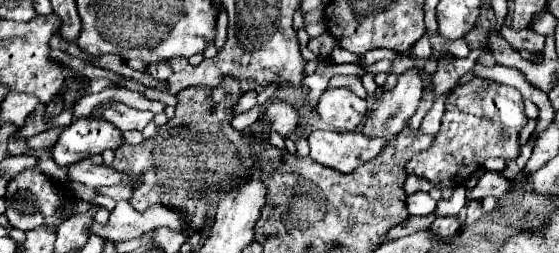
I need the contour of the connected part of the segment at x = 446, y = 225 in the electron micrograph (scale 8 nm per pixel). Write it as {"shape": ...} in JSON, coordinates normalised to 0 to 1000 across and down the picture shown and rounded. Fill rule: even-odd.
{"shape":[[[819,850],[812,858],[784,858],[776,881],[773,881],[773,921],[787,929],[787,937],[809,937],[823,913],[823,874],[819,874]]]}

